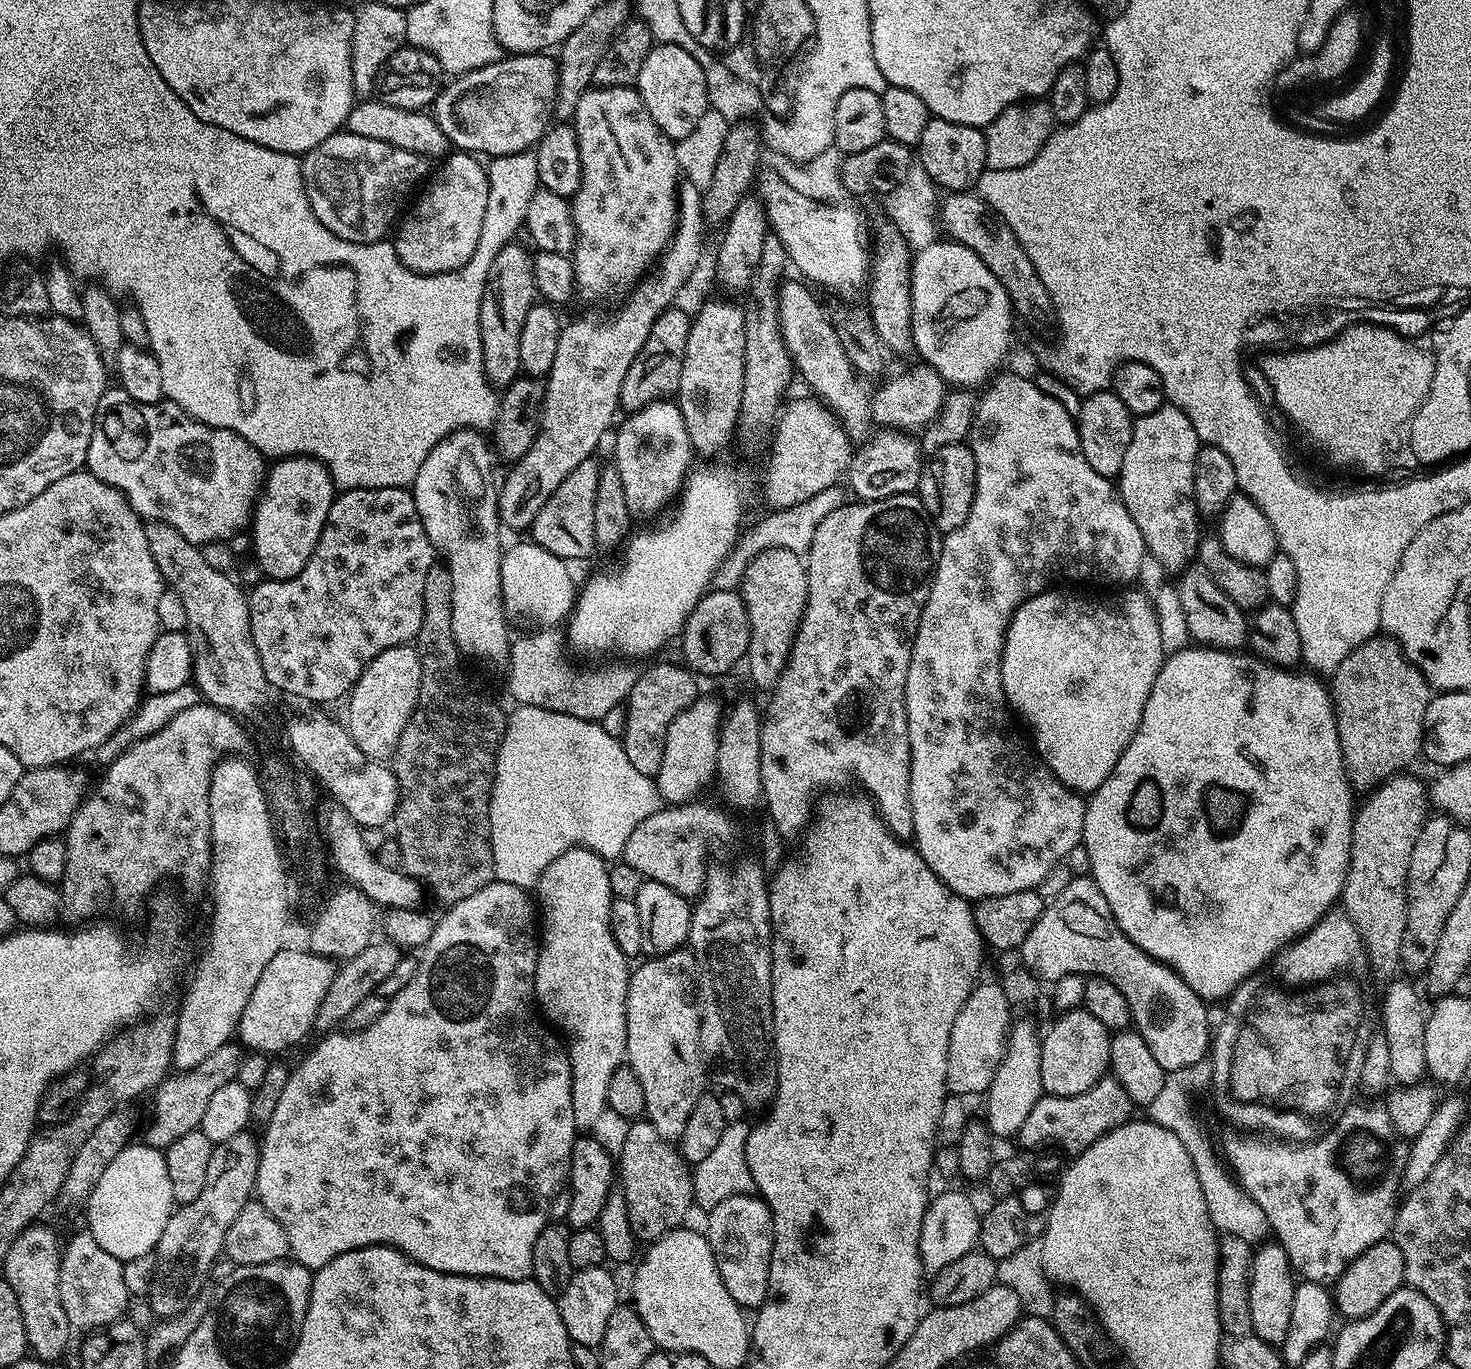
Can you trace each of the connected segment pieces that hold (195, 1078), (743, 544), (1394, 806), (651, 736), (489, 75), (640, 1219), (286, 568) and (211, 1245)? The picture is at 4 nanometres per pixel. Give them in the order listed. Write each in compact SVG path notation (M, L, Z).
M229 1042L218 1046L218 1050L214 1050L214 1054L210 1054L210 1058L206 1058L206 1062L202 1062L199 1066L165 1076L156 1085L150 1096L152 1099L152 1125L148 1128L146 1143L152 1148L166 1150L174 1142L178 1142L178 1138L182 1138L182 1134L197 1131L206 1106L210 1103L210 1098L226 1083L235 1081L241 1059L241 1045Z
M840 486L826 488L820 494L807 498L796 508L769 511L769 516L762 517L749 532L747 529L741 535L735 548L724 559L722 566L718 566L712 579L712 588L737 591L740 579L746 574L746 566L750 566L750 562L754 562L754 558L758 558L758 554L762 554L762 550L781 548L801 554L807 553L810 542L814 538L814 530L818 530L818 522L822 522L822 518L826 518L826 514L831 514L832 511L838 510L846 503L846 492L844 496L843 491L845 492L845 489Z
M1397 774L1359 801L1352 818L1350 862L1342 893L1342 910L1354 922L1368 955L1373 981L1385 986L1401 971L1400 951L1406 934L1408 871L1420 828L1430 815L1430 792L1416 776Z
M683 663L656 664L639 673L626 701L628 713L624 716L624 737L622 743L626 750L626 758L630 758L634 770L655 778L662 766L662 750L666 742L666 730L670 730L670 722L682 714L696 701L697 677Z
M544 52L508 54L478 70L470 70L449 79L452 81L449 84L447 81L441 87L436 101L430 106L430 115L436 119L438 126L442 126L442 134L446 134L449 145L462 152L485 152L488 158L535 149L550 127L558 90L558 64L553 57L551 60L548 56L551 55Z
M647 1118L637 1119L635 1122L629 1123L627 1125L628 1133L624 1136L624 1141L620 1144L620 1156L618 1152L618 1180L620 1180L624 1185L622 1185L622 1191L624 1197L626 1198L626 1214L630 1216L630 1226L634 1230L637 1241L640 1242L651 1242L654 1240L661 1240L668 1232L673 1232L674 1229L681 1227L685 1223L684 1220L688 1216L688 1211L693 1211L694 1201L692 1198L692 1168L690 1167L687 1160L680 1155L680 1149L675 1143L666 1138L662 1138L662 1134L658 1134L658 1130L654 1130L654 1126Z
M286 456L273 464L276 465L267 469L262 495L250 521L252 552L256 555L255 563L267 579L289 580L304 569L306 562L310 562L310 554L314 554L314 546L318 546L322 526L326 526L326 514L330 514L330 506L336 501L338 489L332 483L327 466L313 456Z
M248 1130L239 1132L226 1143L213 1147L210 1166L206 1166L206 1186L202 1186L202 1194L198 1194L194 1202L180 1204L166 1222L166 1230L162 1230L162 1238L158 1238L154 1249L156 1272L152 1275L152 1286L146 1297L153 1317L182 1314L182 1310L186 1310L190 1302L205 1291L204 1283L216 1259L221 1259L230 1222L238 1218L238 1210L253 1199L256 1190L261 1141L257 1137L255 1140L250 1133Z

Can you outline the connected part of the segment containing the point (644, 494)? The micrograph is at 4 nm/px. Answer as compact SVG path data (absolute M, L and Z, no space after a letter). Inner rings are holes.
M671 399L659 400L657 404L631 413L627 419L620 429L615 429L614 463L626 489L626 506L633 517L652 516L664 507L667 509L679 497L693 467L692 443L686 434L686 422L680 413L680 405Z

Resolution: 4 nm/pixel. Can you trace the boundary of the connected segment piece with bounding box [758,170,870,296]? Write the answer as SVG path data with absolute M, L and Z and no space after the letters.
M775 170L761 175L758 180L758 195L764 204L764 213L768 215L771 231L781 239L782 246L788 252L788 258L793 269L801 272L799 275L805 281L813 280L824 288L844 296L855 288L863 289L870 271L870 232L864 229L864 220L856 208L846 203L820 203L806 198L805 195L791 189Z

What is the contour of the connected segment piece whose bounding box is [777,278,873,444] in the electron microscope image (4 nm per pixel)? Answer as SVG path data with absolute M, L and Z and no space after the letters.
M799 279L782 280L777 287L779 326L783 342L792 358L793 367L804 378L811 390L839 419L843 429L856 444L869 439L872 429L872 404L865 392L863 381L848 360L841 344L839 331L826 318L826 314L808 287Z

